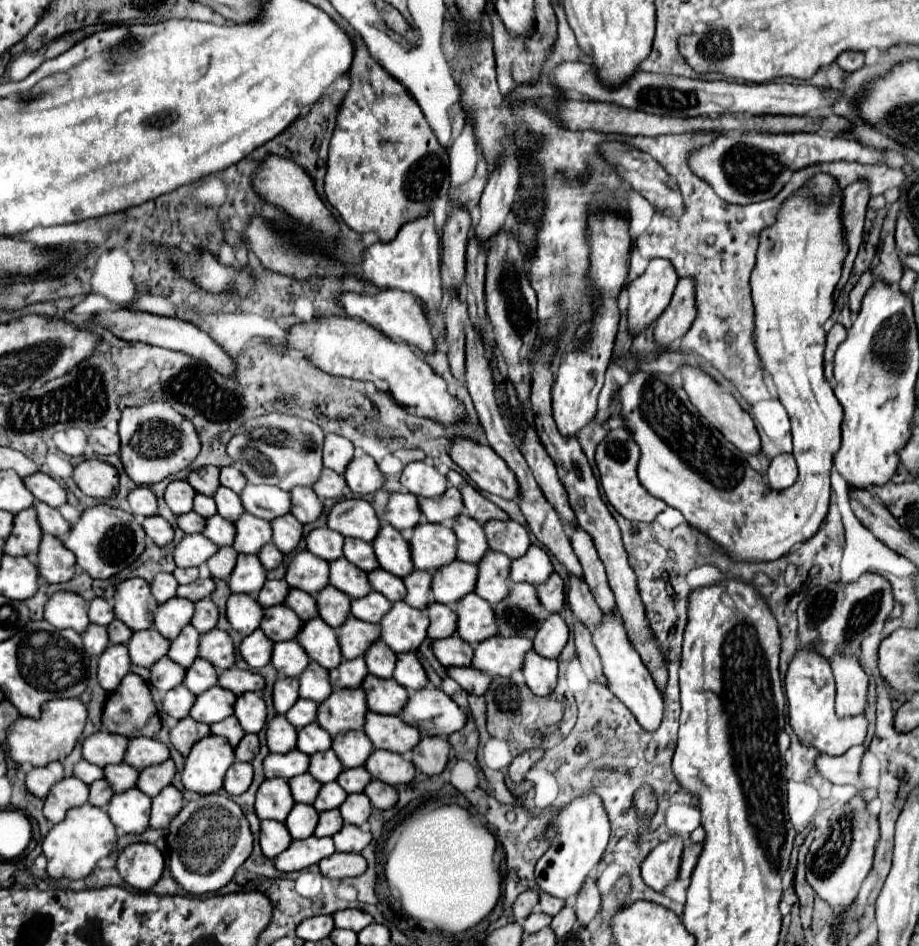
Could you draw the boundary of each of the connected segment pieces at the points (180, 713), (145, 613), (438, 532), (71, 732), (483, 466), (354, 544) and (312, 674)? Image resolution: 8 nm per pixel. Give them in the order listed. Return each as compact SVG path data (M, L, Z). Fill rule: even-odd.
M178 686L164 694L162 710L164 710L164 714L180 720L180 718L188 716L192 704L194 704L194 694L190 690L186 690L184 686Z
M142 578L122 580L114 594L114 616L132 630L152 626L152 612L158 606L150 592L150 584Z
M420 522L408 542L416 570L434 572L456 558L456 536L448 524Z
M78 698L66 700L48 700L42 704L40 718L18 718L6 732L6 748L10 758L16 764L32 764L32 766L46 766L52 760L58 760L60 754L70 754L78 738L82 736L86 724L86 706Z
M454 436L454 444L450 444L448 452L452 462L456 462L480 490L518 502L518 482L514 472L510 472L506 462L488 444Z
M346 538L344 540L344 558L350 560L354 566L358 566L364 572L370 572L370 570L378 568L378 560L374 556L374 550L364 540Z
M310 662L298 680L300 680L300 690L298 690L300 698L322 702L332 692L332 686L328 680L328 670L322 668L320 664Z

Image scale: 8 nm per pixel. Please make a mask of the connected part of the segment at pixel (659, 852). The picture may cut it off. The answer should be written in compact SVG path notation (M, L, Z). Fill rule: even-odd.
M672 836L660 842L648 858L642 862L642 880L656 892L664 892L668 884L678 880L678 866L682 864L684 842L680 836Z

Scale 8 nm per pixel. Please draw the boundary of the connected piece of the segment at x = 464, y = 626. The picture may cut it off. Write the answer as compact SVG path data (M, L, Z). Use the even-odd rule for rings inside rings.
M468 594L454 604L458 622L456 634L468 644L476 644L496 634L496 620L492 606L476 594Z

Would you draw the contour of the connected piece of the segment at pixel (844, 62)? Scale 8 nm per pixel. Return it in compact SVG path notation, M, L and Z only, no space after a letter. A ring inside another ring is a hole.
M844 52L838 56L838 66L844 70L844 72L856 72L858 68L862 68L864 64L864 54L862 52Z

